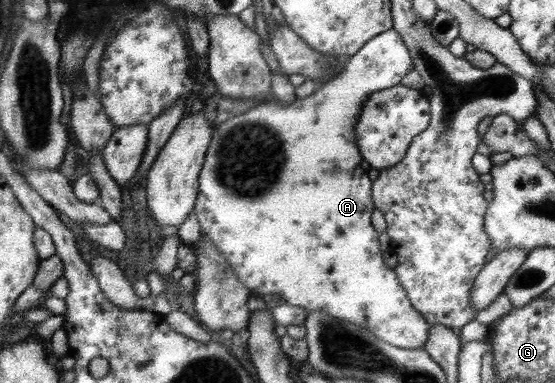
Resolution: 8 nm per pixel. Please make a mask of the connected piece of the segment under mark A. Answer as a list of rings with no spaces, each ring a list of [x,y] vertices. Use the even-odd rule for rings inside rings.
[[[390,28],[390,30],[384,30],[384,32],[380,32],[380,34],[365,42],[356,54],[348,58],[347,63],[344,64],[344,69],[334,79],[324,82],[322,87],[314,91],[314,94],[310,94],[306,98],[294,99],[292,103],[286,104],[276,100],[260,102],[248,111],[231,116],[222,123],[214,123],[212,141],[208,144],[204,165],[202,165],[200,177],[198,177],[199,186],[194,214],[198,218],[201,234],[206,234],[206,238],[212,240],[214,246],[220,250],[220,254],[226,258],[230,270],[236,274],[238,282],[244,284],[244,287],[248,290],[252,290],[259,295],[280,294],[281,298],[286,300],[286,304],[303,308],[309,314],[312,314],[312,312],[332,314],[332,318],[342,320],[342,322],[352,322],[354,326],[368,330],[370,334],[374,334],[376,338],[380,338],[380,340],[384,340],[392,346],[405,349],[424,349],[424,343],[426,343],[426,337],[428,337],[428,331],[430,331],[430,324],[412,306],[394,269],[388,268],[384,263],[379,247],[379,233],[372,227],[370,222],[370,216],[375,210],[371,194],[372,181],[369,180],[367,172],[364,172],[360,165],[363,158],[360,155],[358,143],[356,143],[356,129],[354,129],[356,128],[356,122],[358,122],[358,116],[362,112],[362,106],[370,98],[370,94],[400,84],[402,78],[408,72],[412,72],[412,68],[415,68],[415,66],[408,48],[404,45],[402,36],[396,30]]]

